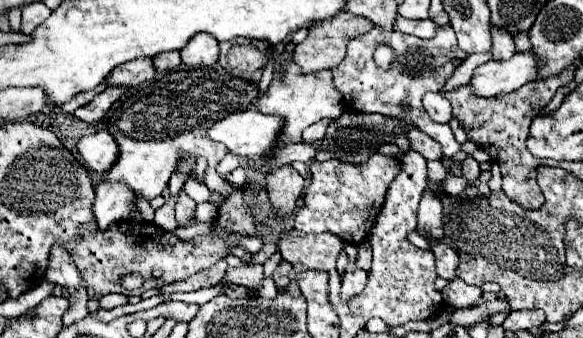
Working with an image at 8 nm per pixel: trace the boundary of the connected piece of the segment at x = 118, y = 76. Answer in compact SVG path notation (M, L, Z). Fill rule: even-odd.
M133 60L133 62L121 64L113 70L107 76L107 86L117 84L123 88L133 88L133 86L153 80L153 76L155 76L155 70L153 70L151 60Z

